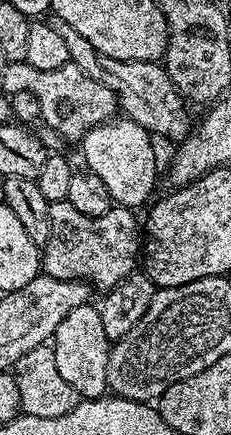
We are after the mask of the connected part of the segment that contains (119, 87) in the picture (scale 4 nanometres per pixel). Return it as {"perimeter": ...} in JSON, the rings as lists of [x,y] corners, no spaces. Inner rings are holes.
{"perimeter":[[[55,19],[54,29],[64,38],[64,43],[68,45],[70,63],[75,64],[88,78],[96,78],[108,90],[114,92],[118,100],[119,109],[124,113],[125,119],[135,120],[148,133],[164,134],[168,139],[181,142],[192,131],[192,120],[186,113],[188,109],[187,101],[178,92],[178,87],[170,81],[165,67],[161,63],[145,60],[136,62],[135,60],[121,60],[120,58],[108,58],[108,54],[100,54],[88,38],[84,38],[68,26],[68,22]]]}

